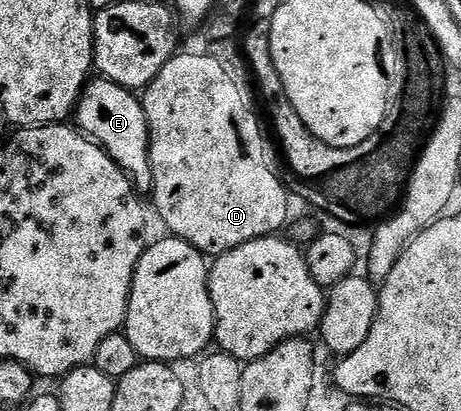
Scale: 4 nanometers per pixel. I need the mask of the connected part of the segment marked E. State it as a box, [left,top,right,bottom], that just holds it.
[76,76,154,192]

